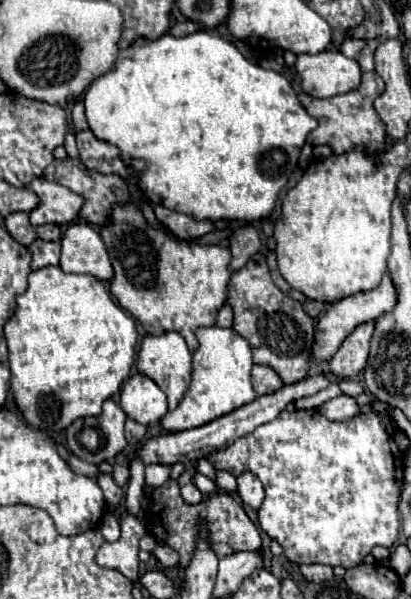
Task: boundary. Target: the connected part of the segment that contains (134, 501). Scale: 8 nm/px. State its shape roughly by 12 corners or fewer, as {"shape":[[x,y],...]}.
{"shape":[[131,460],[131,480],[125,496],[127,512],[141,510],[145,464]]}

